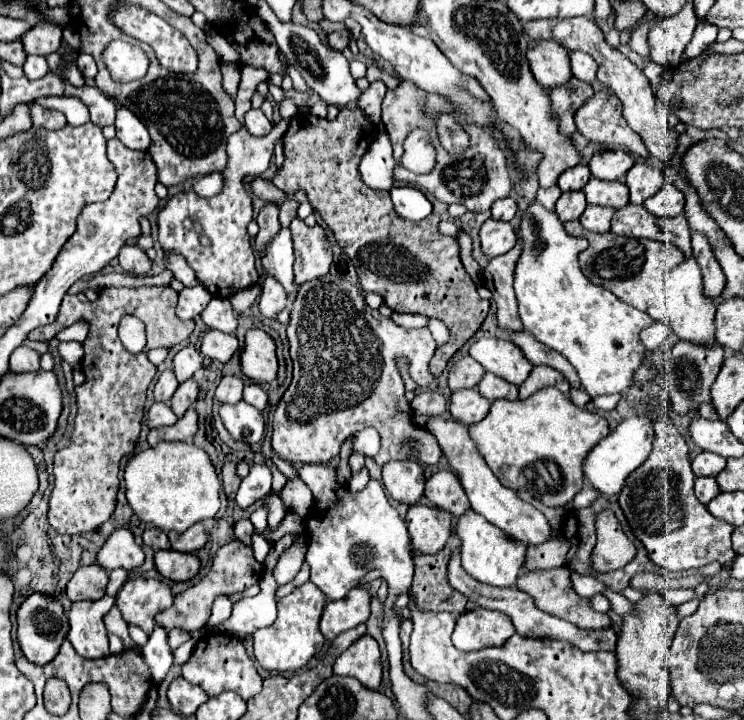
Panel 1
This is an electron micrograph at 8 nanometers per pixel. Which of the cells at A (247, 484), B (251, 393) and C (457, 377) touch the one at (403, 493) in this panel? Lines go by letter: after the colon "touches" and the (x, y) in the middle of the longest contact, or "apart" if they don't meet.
A: apart
B: apart
C: apart

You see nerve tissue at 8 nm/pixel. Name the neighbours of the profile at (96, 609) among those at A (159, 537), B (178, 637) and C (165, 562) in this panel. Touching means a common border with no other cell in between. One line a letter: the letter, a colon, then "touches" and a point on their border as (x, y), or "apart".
A: apart
B: apart
C: apart

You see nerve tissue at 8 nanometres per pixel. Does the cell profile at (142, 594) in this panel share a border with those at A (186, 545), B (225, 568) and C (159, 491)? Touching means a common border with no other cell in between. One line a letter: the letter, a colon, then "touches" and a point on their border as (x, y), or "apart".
A: apart
B: touches (163, 610)
C: apart

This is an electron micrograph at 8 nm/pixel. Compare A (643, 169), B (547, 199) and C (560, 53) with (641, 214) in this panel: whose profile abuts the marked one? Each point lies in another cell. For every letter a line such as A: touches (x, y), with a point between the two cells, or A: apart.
A: touches (635, 204)
B: apart
C: apart

